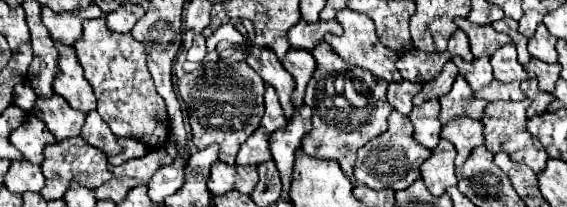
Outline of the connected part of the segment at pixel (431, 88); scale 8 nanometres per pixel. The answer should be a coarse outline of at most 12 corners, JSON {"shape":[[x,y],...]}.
{"shape":[[446,62],[434,80],[422,84],[414,104],[448,94],[456,64]]}

